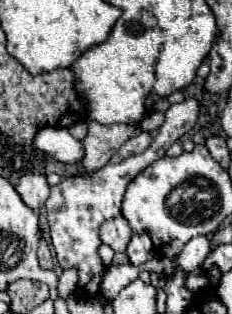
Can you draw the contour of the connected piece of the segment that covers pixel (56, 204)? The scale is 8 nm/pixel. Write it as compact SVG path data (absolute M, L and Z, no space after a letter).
M186 101L172 105L166 111L166 121L160 127L158 135L154 135L154 141L150 143L150 147L144 153L132 155L128 159L124 159L118 165L108 163L104 169L92 173L92 175L84 175L84 177L68 177L62 183L54 185L50 189L50 197L46 201L46 213L48 213L48 223L50 223L50 239L54 235L54 251L56 251L56 259L62 265L62 269L70 269L76 267L78 269L78 289L76 295L78 297L86 297L86 295L98 295L100 293L100 281L104 275L104 265L98 257L98 247L100 247L100 239L98 239L98 227L104 219L116 217L120 215L120 205L122 205L122 197L124 191L128 187L128 183L140 173L144 171L148 165L152 165L156 159L164 157L166 149L180 141L182 135L186 135L198 117L198 101Z

